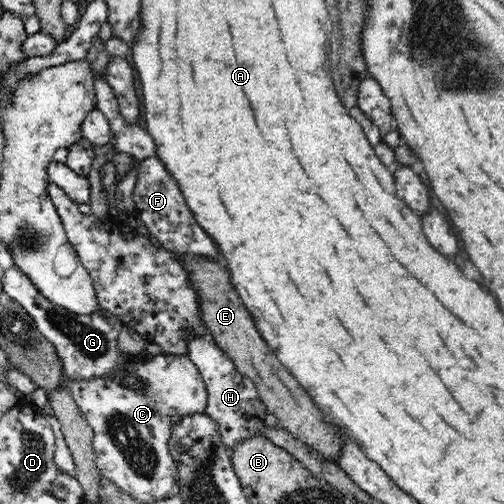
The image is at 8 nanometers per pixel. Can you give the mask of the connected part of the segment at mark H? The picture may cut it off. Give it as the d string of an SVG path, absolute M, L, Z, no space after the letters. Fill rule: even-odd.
M206 338L195 339L189 344L189 360L197 367L197 370L202 376L202 381L206 386L208 404L205 413L210 416L218 424L218 433L222 437L222 443L228 453L233 451L233 448L241 443L243 440L261 436L261 432L268 427L279 428L278 418L274 417L264 405L264 402L258 396L258 391L253 382L246 376L237 371L232 360L230 360L225 353L217 346L216 343L206 340Z

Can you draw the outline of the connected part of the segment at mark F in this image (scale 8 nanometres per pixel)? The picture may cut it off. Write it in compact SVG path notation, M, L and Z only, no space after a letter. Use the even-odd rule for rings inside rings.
M157 156L147 157L139 162L136 180L132 189L132 200L135 204L135 213L148 228L147 237L149 239L158 240L161 246L169 251L189 253L192 256L200 255L206 259L214 259L224 263L224 256L219 254L215 242L196 222L177 182L170 176Z

